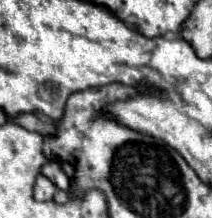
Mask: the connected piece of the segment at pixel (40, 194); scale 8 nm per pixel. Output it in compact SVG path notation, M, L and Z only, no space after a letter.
M42 173L36 177L36 187L34 187L34 197L38 199L38 201L48 201L48 199L52 199L54 197L54 193L56 193L56 185L48 179L48 177L44 177Z

